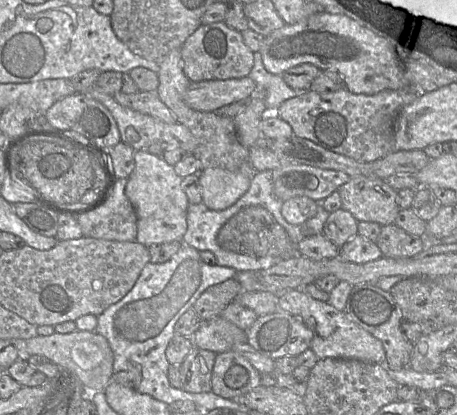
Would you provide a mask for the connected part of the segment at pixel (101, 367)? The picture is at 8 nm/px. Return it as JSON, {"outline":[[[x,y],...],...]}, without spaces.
{"outline":[[[74,331],[69,334],[54,334],[49,337],[36,336],[29,340],[16,340],[19,360],[42,356],[57,365],[60,370],[74,374],[84,385],[87,395],[101,392],[113,375],[113,353],[108,341],[96,331]]]}

